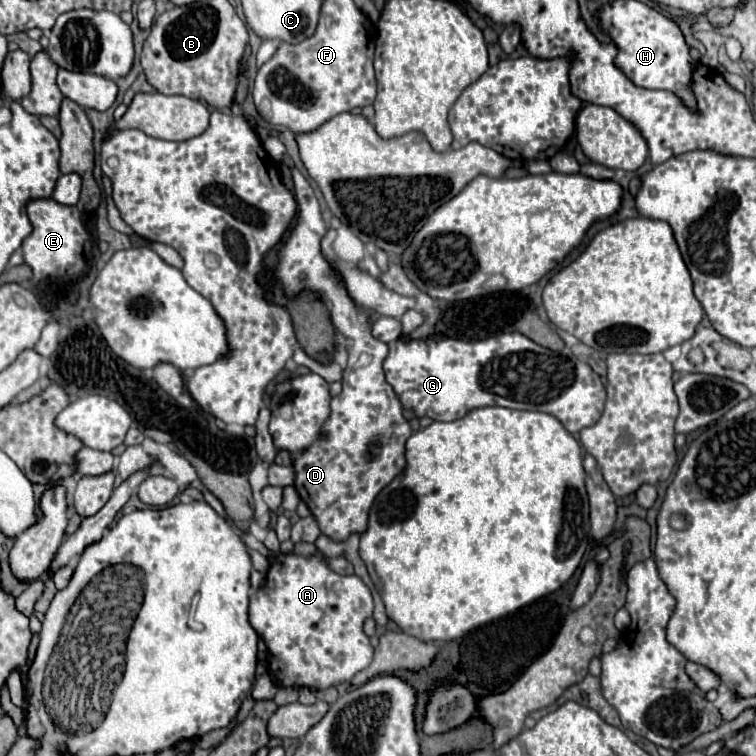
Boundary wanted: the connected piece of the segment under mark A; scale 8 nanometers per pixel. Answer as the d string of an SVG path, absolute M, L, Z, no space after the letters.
M321 551L309 555L309 557L301 557L295 553L289 555L281 555L269 569L265 585L257 591L251 593L251 601L249 601L249 621L253 625L253 629L259 633L259 637L263 637L267 651L269 651L269 667L271 667L271 675L277 679L277 683L285 685L285 687L309 687L309 689L327 689L333 685L339 685L343 681L351 681L355 673L363 671L371 661L373 661L373 647L369 643L369 637L363 633L363 621L367 617L373 615L373 597L367 589L367 585L357 577L357 575L337 575L335 571L329 569L329 565L325 563L325 557L321 555Z

